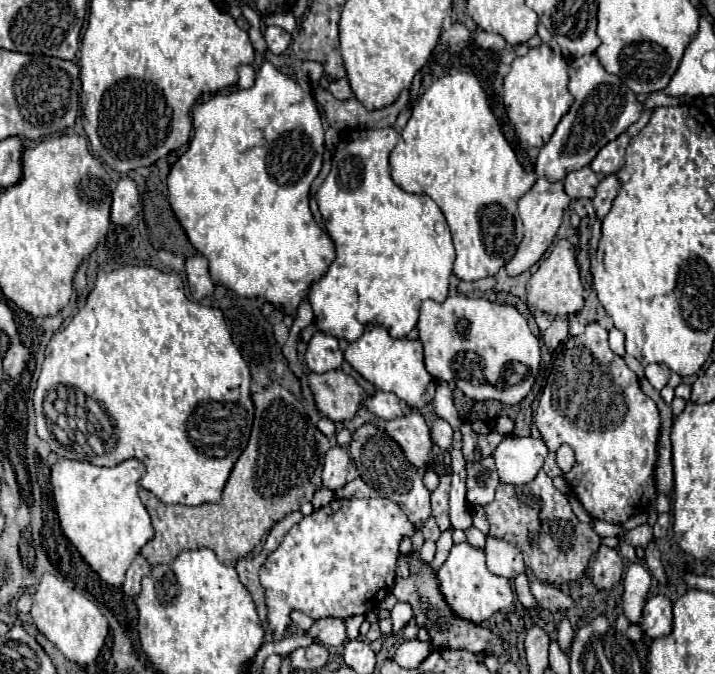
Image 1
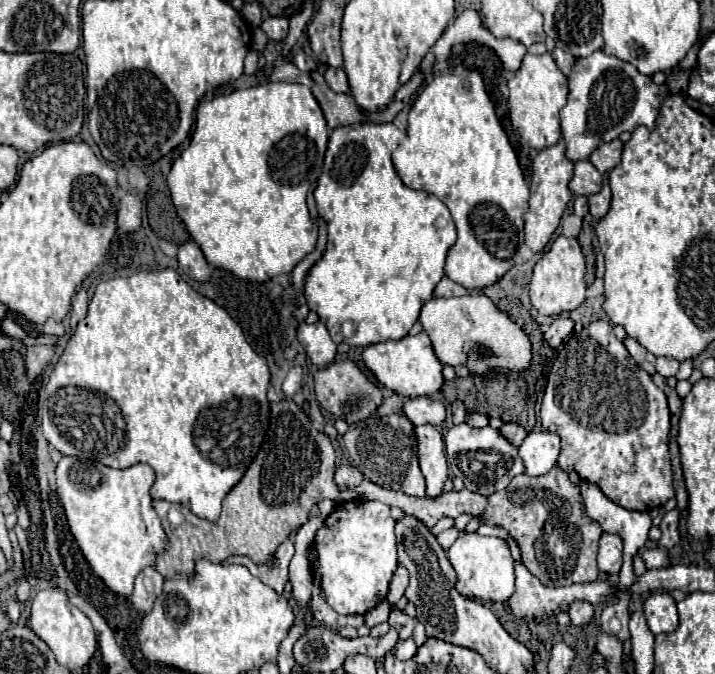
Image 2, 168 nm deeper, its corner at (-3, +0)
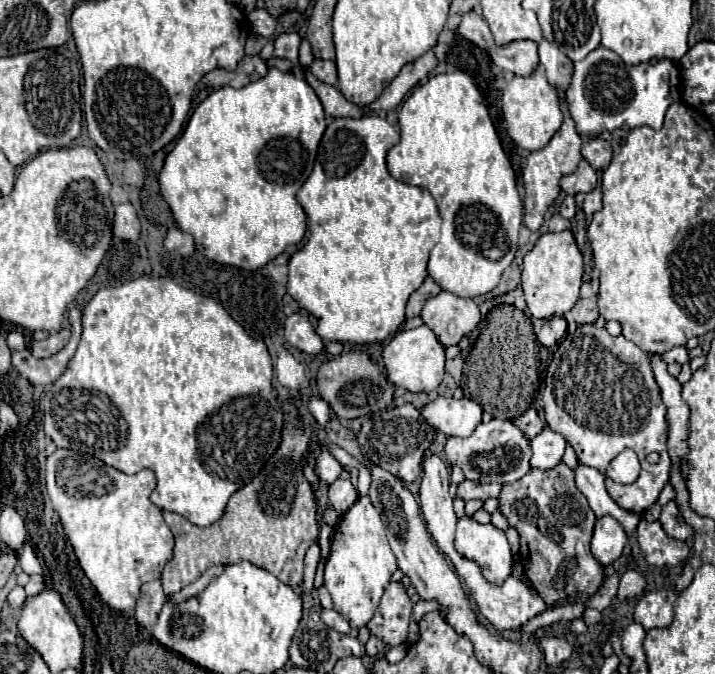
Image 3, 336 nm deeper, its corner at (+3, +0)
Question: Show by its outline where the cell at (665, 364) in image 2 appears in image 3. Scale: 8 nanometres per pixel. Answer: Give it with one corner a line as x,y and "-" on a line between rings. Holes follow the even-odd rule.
680,346
680,348
672,348
670,352
664,352
664,354
662,354
662,360
664,360
666,364
672,364
672,362
684,364
684,362
688,360
688,350
686,350
684,346

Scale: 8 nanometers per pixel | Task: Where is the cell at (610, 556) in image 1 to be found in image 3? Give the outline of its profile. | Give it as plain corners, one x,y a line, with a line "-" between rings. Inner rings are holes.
598,518
592,536
594,558
602,566
614,564
626,546
626,538
626,532
622,530
622,526
618,526
618,522
614,522
614,518

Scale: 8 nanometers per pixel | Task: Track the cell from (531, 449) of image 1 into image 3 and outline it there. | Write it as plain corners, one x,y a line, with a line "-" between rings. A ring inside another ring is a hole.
544,428
538,436
534,436
530,440
530,448
532,448
530,466
548,470
548,468
554,468
556,464
560,464
566,442
564,442
562,434
552,432
550,428

